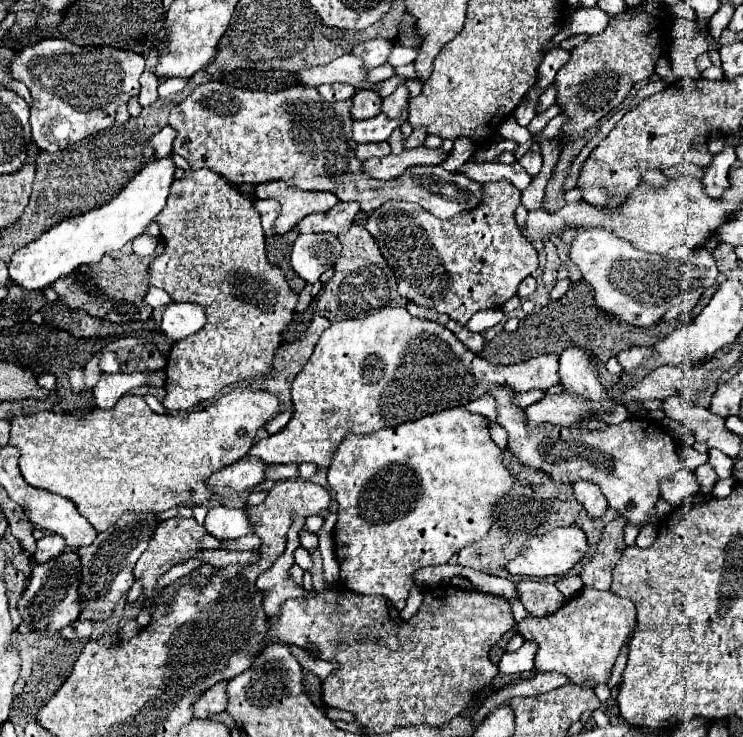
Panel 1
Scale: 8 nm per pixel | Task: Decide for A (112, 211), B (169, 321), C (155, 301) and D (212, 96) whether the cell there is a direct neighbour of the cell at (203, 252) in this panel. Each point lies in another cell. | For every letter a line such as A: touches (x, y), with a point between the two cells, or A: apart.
A: touches (166, 200)
B: touches (204, 316)
C: touches (164, 290)
D: touches (216, 174)

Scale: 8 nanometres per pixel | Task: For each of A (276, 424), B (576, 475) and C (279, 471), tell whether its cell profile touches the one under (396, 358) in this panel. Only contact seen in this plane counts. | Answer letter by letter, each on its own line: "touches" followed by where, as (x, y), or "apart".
A: touches (285, 426)
B: touches (502, 384)
C: touches (284, 463)

